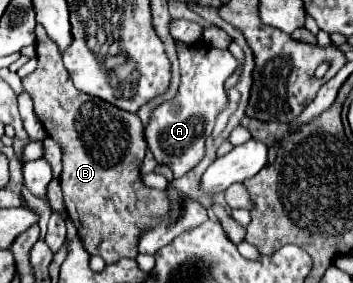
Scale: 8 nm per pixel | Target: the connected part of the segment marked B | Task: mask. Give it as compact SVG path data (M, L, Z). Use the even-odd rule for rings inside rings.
M36 25L36 57L36 71L26 75L22 85L34 101L34 113L46 133L62 145L64 169L60 185L78 237L90 255L100 255L106 263L116 263L122 257L136 259L140 231L156 225L170 207L164 191L150 189L142 183L140 165L146 155L142 121L136 113L80 93L62 65L62 53L58 53L58 47L48 39L42 25ZM78 119L80 135L76 129Z

